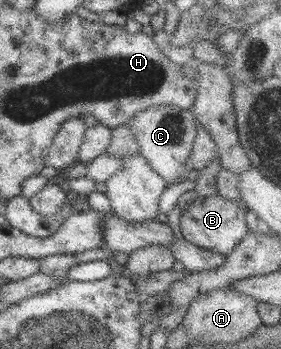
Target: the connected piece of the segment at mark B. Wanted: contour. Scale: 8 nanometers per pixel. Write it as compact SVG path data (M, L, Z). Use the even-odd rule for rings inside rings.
M219 195L197 198L195 201L187 203L182 209L180 230L187 241L226 256L250 232L246 224L246 213L248 211L245 202L240 198L227 200Z

